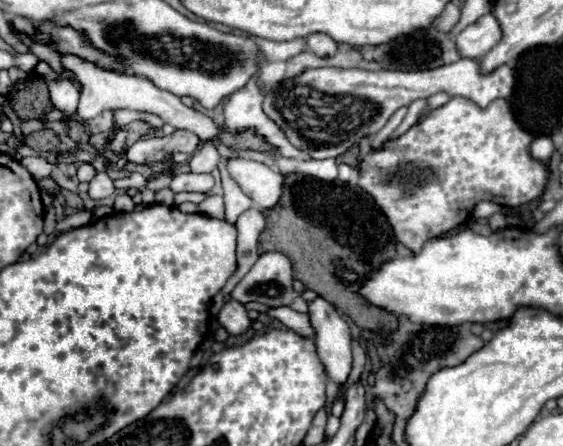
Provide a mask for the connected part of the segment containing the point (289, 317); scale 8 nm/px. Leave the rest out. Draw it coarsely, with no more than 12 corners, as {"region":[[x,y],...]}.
{"region":[[270,307],[268,317],[312,337],[308,315],[290,307]]}

